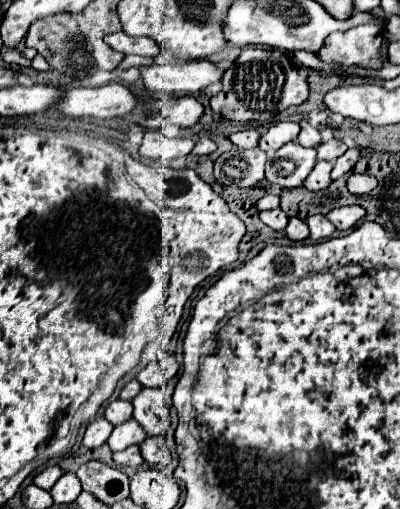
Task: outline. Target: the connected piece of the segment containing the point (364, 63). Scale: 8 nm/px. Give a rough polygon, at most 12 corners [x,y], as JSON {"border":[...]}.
{"border":[[364,25],[330,35],[326,63],[378,69],[382,31]]}

